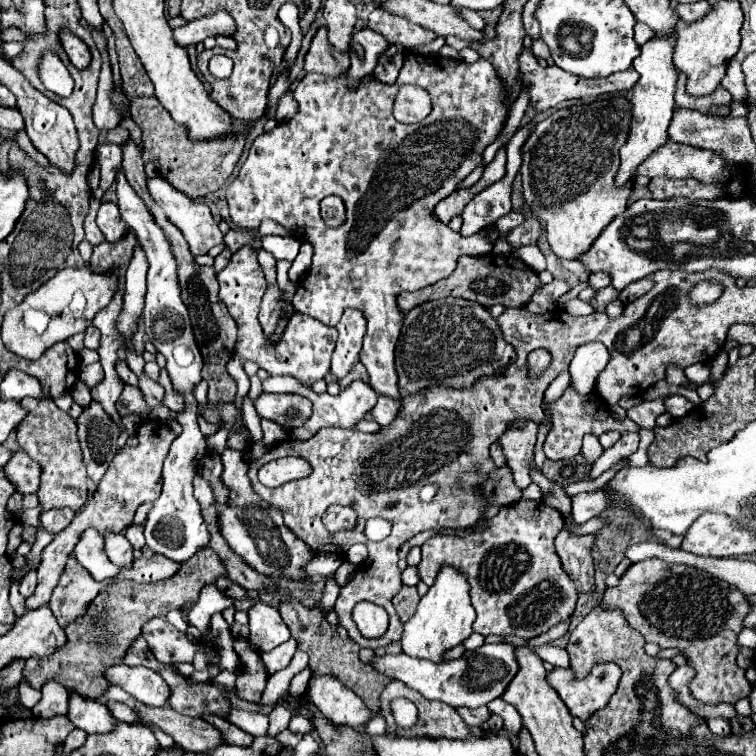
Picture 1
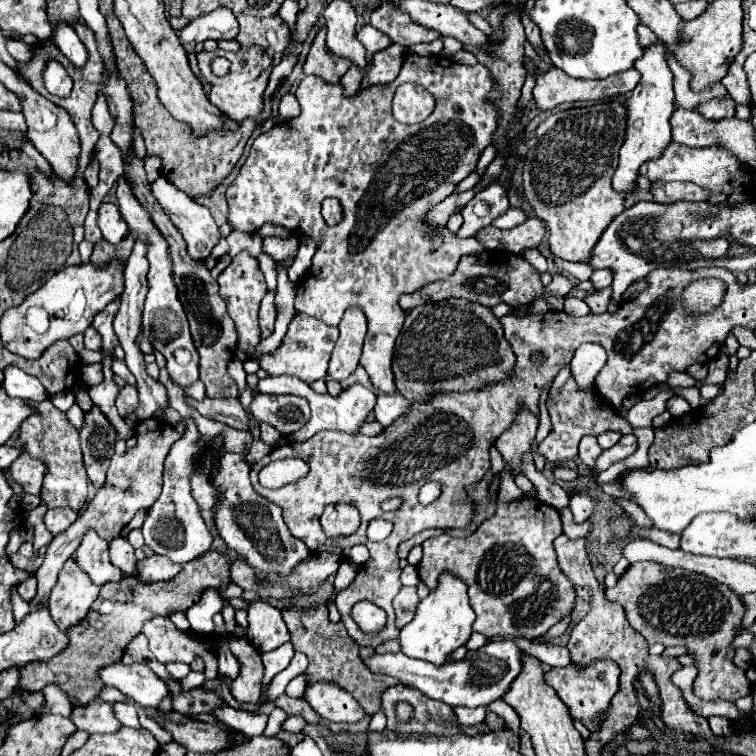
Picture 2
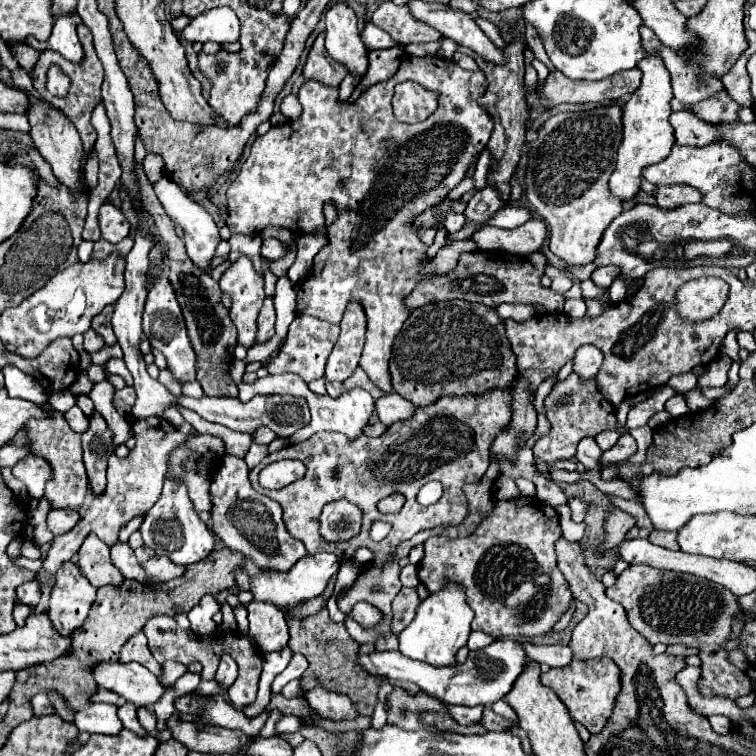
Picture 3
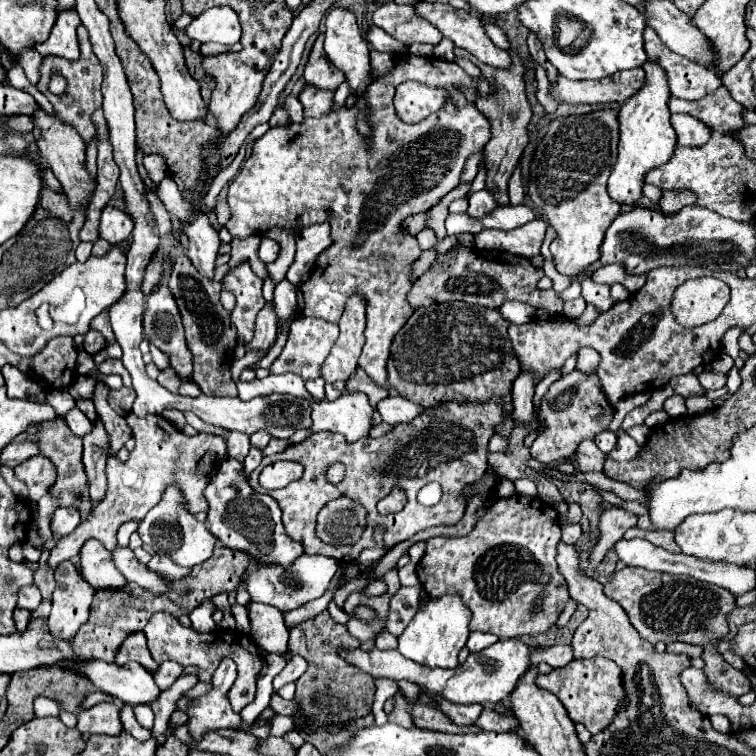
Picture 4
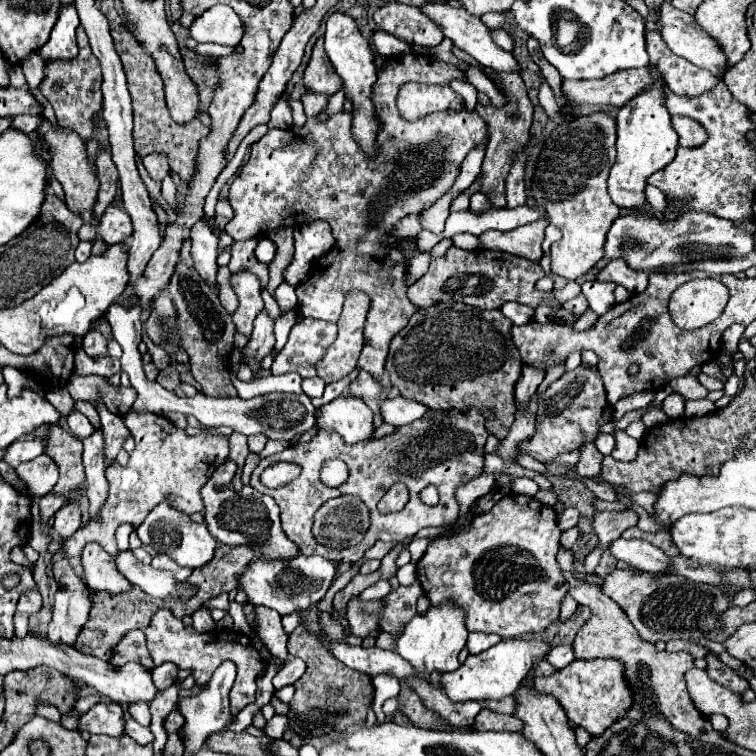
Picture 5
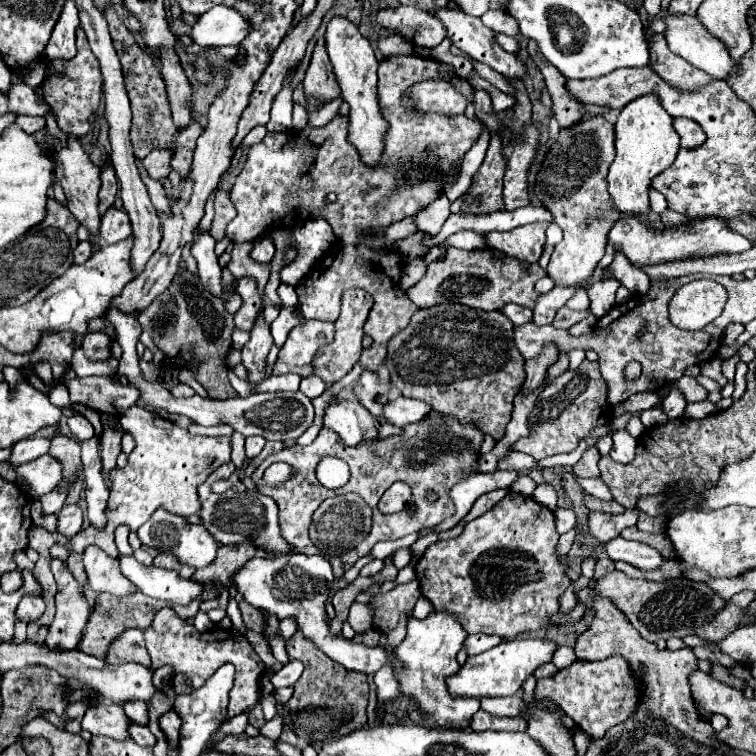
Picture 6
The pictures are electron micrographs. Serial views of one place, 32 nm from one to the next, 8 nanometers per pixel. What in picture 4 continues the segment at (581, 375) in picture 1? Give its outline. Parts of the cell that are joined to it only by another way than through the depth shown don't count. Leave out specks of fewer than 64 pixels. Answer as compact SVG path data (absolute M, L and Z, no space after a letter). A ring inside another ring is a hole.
M580 348L578 350L578 362L576 362L576 370L584 370L586 374L594 374L598 370L598 364L600 364L600 354L594 350L594 348Z

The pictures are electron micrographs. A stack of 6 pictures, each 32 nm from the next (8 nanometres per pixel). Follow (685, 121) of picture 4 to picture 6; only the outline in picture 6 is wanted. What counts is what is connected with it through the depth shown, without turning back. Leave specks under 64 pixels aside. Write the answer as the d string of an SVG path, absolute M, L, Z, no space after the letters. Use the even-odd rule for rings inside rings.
M674 118L674 130L680 136L682 148L698 148L706 140L706 134L700 128L700 124L696 124L694 120L688 120L688 118Z

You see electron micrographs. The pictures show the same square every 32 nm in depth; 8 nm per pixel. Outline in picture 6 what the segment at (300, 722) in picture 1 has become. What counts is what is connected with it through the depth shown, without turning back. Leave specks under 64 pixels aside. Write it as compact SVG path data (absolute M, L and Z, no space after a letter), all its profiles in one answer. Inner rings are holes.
M278 714L278 716L274 716L270 722L266 722L266 724L260 728L260 734L266 736L266 738L270 738L270 740L278 740L282 728L284 728L284 718Z

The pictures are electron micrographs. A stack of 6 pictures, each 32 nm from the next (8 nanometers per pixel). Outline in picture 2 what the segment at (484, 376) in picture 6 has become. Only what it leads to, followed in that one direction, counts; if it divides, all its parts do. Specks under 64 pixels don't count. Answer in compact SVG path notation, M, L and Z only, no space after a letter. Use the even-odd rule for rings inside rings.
M450 298L446 302L428 302L424 306L416 306L406 314L404 328L396 340L394 348L394 376L396 388L406 400L426 400L432 392L466 392L480 388L486 382L500 382L508 378L512 366L516 362L516 354L512 346L506 342L502 326L490 308Z

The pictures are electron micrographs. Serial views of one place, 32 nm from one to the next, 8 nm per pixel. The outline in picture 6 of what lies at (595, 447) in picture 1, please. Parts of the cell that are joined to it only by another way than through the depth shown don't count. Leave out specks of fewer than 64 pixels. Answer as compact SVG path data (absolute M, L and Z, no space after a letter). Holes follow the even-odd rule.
M590 446L590 448L582 454L580 462L574 464L572 472L574 472L578 478L596 478L596 476L600 476L598 460L600 460L600 452L598 452L594 446Z

